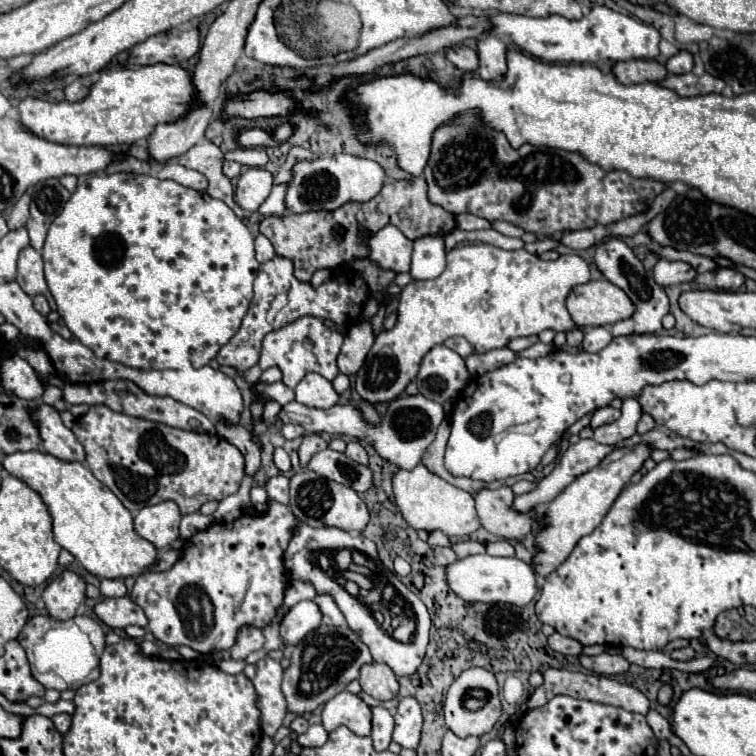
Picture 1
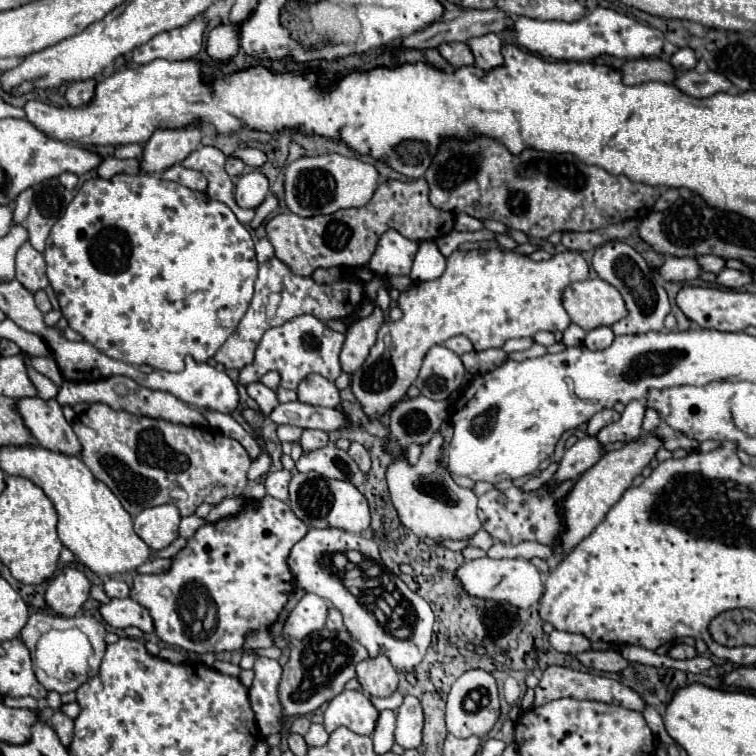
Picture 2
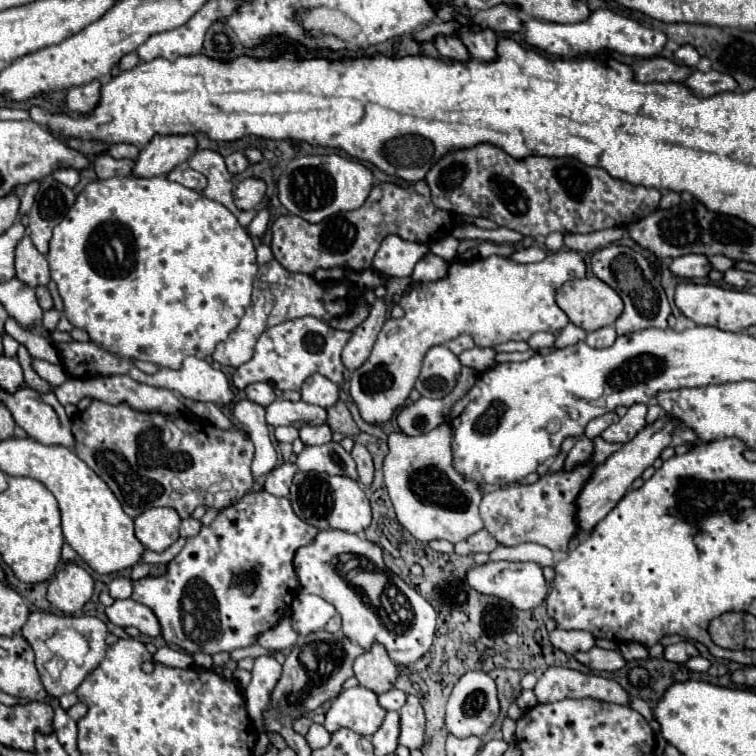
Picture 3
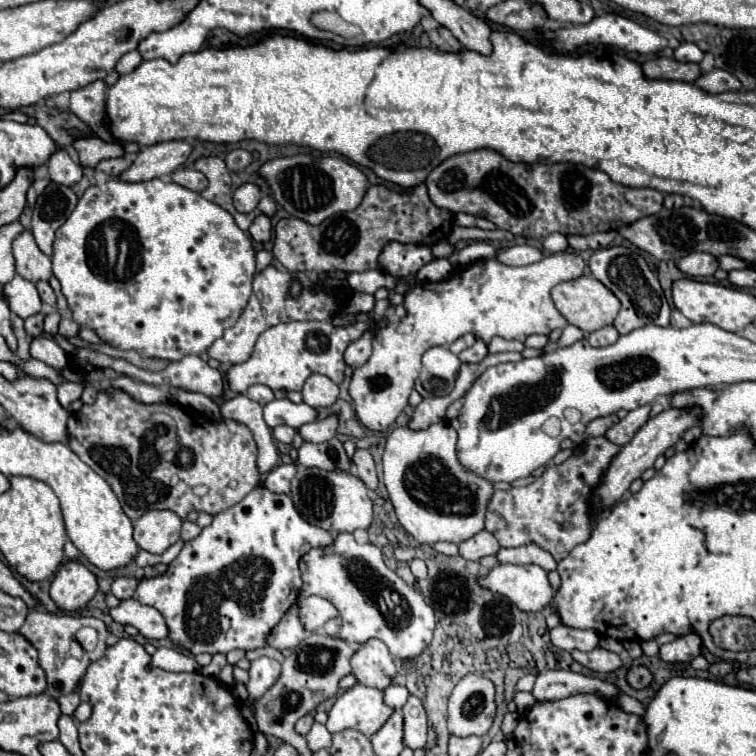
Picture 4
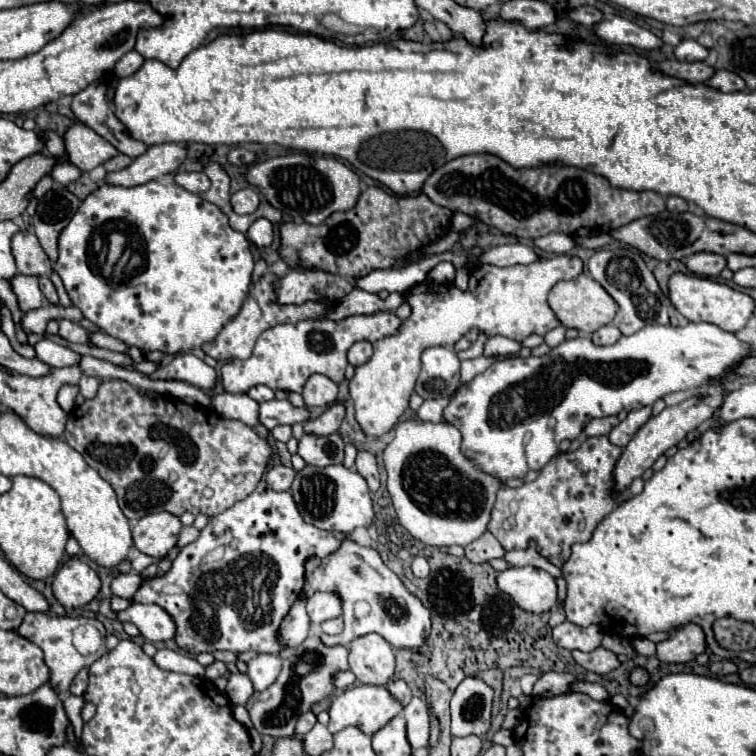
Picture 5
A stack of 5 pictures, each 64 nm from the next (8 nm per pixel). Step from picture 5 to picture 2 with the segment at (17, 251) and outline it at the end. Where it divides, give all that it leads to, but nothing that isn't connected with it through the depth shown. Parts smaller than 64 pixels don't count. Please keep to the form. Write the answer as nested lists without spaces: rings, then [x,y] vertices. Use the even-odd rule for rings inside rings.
[[[30,242],[22,244],[16,254],[16,280],[28,292],[38,292],[48,286],[44,256],[38,250],[34,250]]]

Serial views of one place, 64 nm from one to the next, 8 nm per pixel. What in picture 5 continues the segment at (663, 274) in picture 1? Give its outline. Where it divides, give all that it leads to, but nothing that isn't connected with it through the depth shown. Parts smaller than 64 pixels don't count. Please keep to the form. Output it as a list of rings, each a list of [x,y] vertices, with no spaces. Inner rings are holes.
[[[706,252],[692,254],[686,260],[686,268],[696,276],[718,276],[726,268],[726,258],[720,254],[706,254]]]

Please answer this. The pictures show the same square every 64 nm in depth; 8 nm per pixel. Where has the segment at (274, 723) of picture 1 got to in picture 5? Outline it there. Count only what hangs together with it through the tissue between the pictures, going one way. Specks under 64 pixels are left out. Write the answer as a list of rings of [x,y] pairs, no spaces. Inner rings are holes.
[[[258,654],[258,658],[248,662],[248,678],[254,686],[256,692],[266,690],[280,674],[282,668],[282,658],[272,656],[272,654]]]

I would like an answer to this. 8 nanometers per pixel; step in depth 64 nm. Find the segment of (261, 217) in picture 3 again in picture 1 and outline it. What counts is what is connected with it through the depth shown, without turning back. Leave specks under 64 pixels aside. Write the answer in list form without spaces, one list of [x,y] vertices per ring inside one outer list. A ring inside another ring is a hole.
[[[276,184],[272,188],[270,196],[264,200],[264,204],[258,208],[258,212],[264,216],[282,216],[286,212],[286,206],[284,206],[286,188],[288,188],[288,184]]]

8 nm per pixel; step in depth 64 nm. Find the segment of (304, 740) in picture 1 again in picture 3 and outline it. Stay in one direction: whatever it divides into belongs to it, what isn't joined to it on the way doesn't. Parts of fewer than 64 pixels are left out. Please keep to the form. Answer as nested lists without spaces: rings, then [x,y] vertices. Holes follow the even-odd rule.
[[[312,724],[306,734],[306,740],[308,740],[310,748],[324,748],[330,742],[330,732],[326,732],[326,728],[322,724]]]

